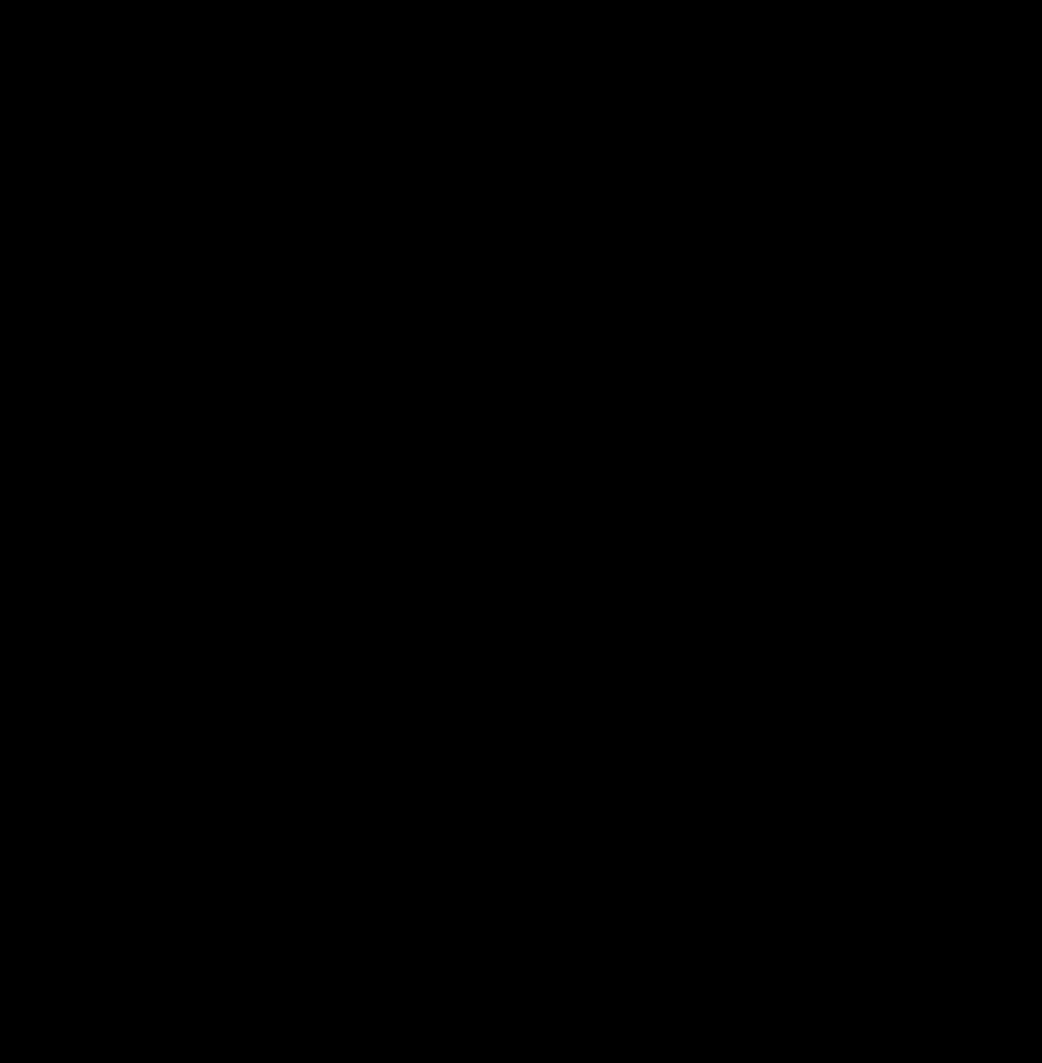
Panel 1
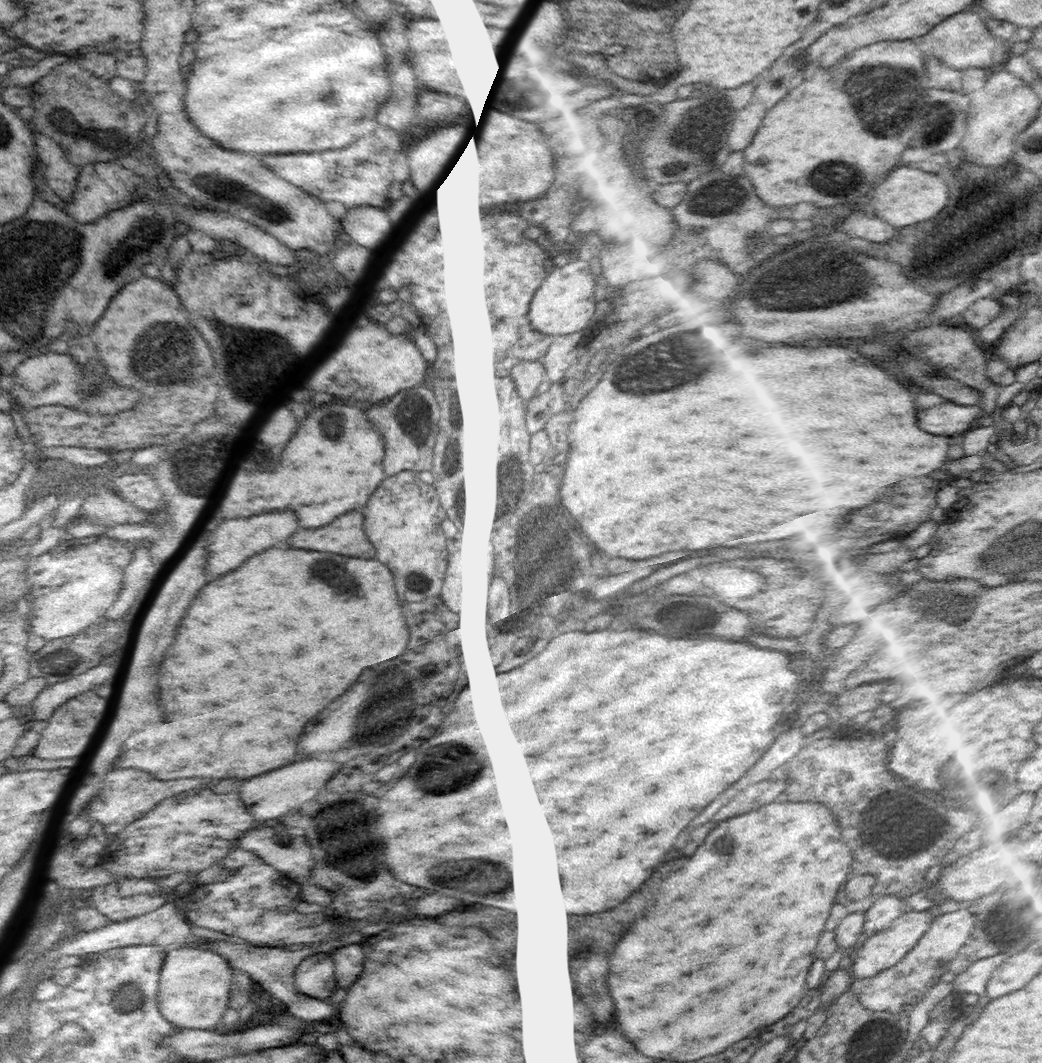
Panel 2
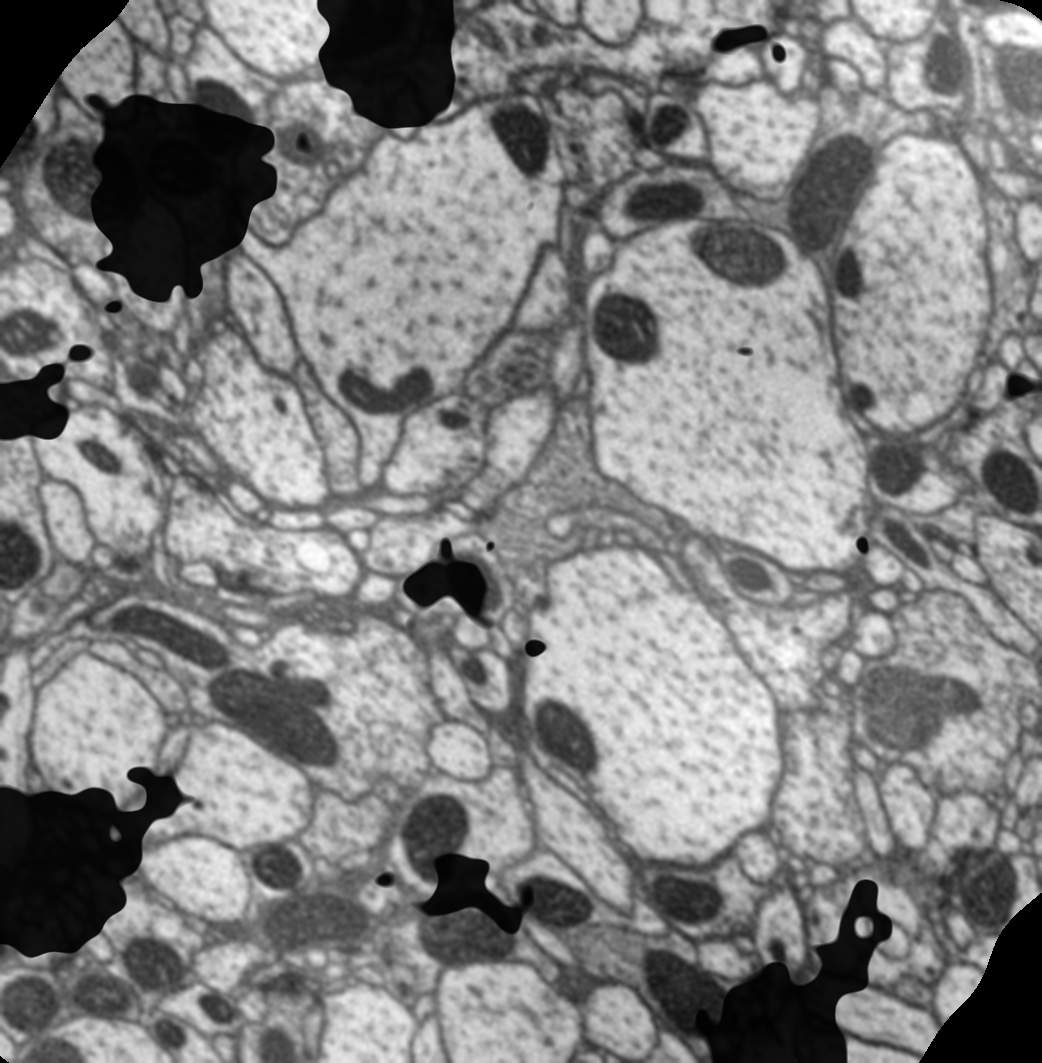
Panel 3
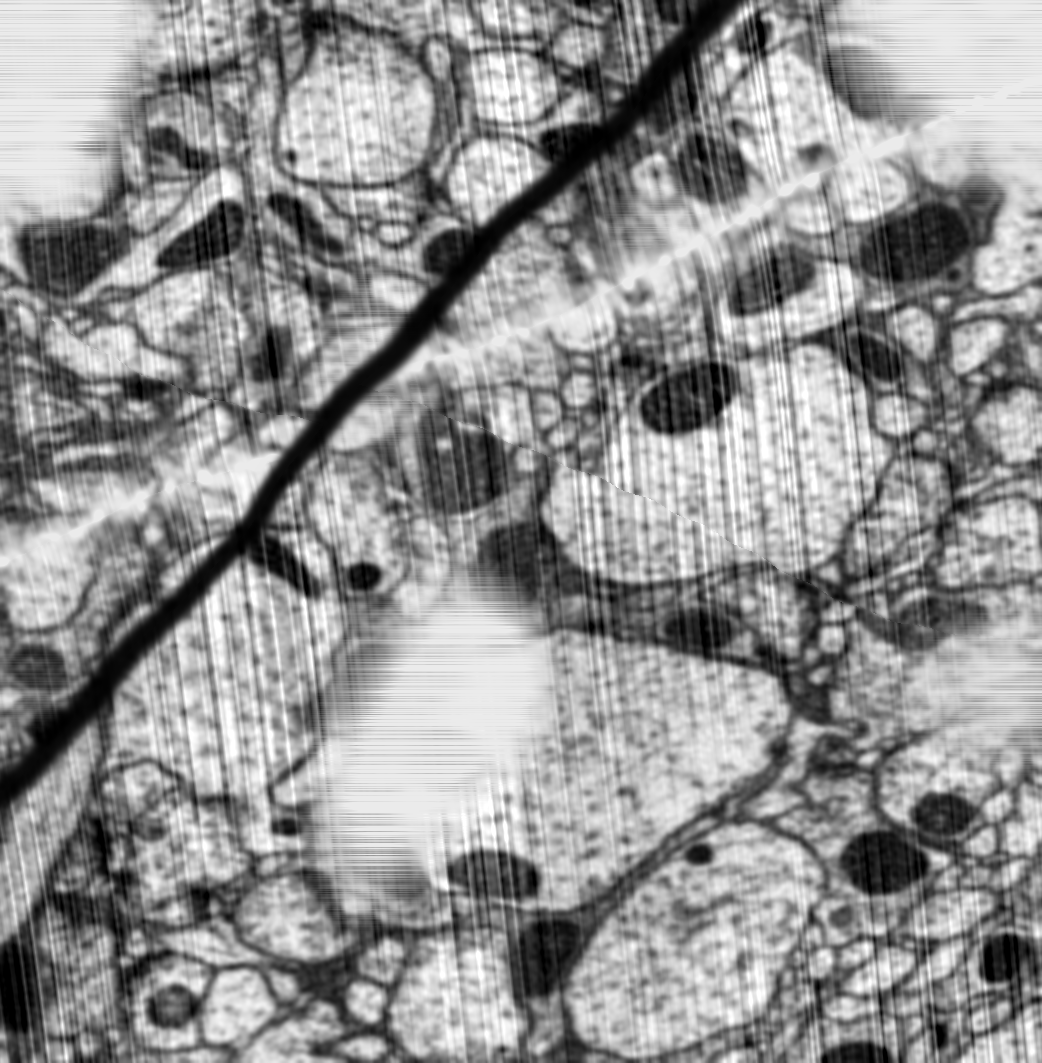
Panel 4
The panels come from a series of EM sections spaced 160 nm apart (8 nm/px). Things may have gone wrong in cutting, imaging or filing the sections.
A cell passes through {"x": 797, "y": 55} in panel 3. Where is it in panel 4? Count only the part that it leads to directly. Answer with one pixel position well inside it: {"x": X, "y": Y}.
{"x": 368, "y": 1048}

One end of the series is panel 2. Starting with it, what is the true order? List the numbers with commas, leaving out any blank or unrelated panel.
2, 4, 3

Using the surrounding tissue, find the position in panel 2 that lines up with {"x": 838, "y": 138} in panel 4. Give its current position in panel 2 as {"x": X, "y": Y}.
{"x": 855, "y": 151}

